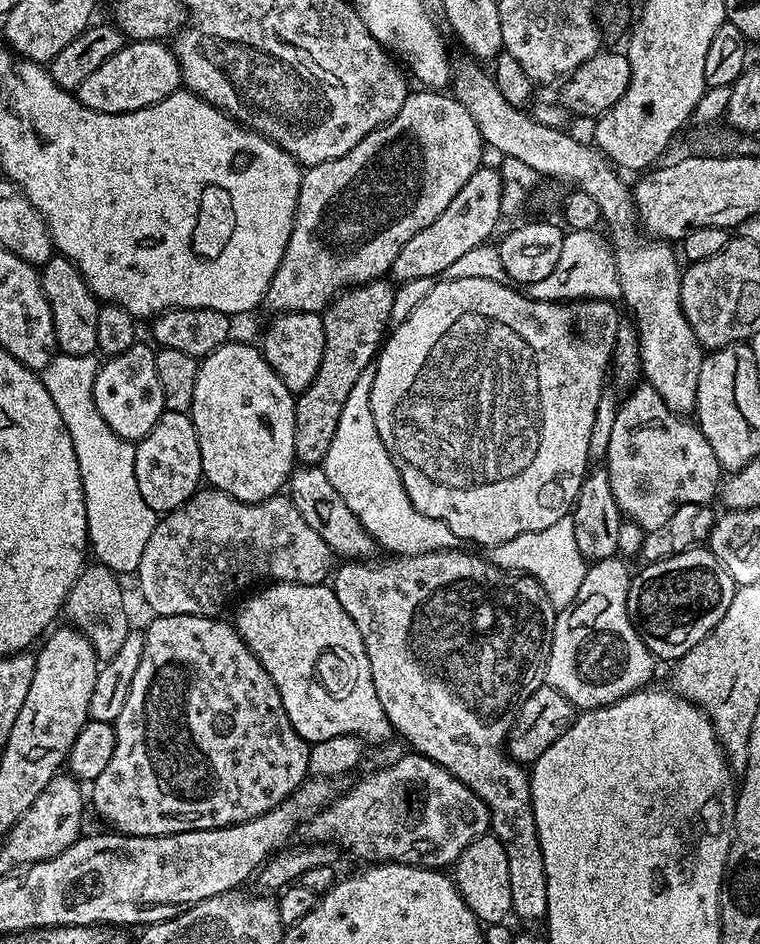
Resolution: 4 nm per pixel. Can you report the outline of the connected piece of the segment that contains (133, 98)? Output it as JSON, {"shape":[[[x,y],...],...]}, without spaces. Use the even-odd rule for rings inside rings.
{"shape":[[[137,40],[125,43],[94,74],[88,75],[77,88],[74,96],[79,104],[90,110],[98,110],[102,114],[122,114],[142,110],[146,106],[154,106],[162,102],[181,87],[180,68],[175,53],[162,42],[154,40]]]}

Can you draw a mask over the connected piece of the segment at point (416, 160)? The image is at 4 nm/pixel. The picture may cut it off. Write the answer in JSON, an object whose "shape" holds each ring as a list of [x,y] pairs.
{"shape":[[[440,90],[419,91],[406,97],[394,119],[362,138],[354,150],[342,158],[311,165],[301,175],[292,229],[267,288],[266,304],[273,308],[273,313],[323,313],[341,292],[381,279],[391,269],[394,258],[398,258],[398,250],[418,230],[426,230],[450,206],[450,198],[466,186],[466,178],[482,167],[480,131],[470,114],[451,94]]]}

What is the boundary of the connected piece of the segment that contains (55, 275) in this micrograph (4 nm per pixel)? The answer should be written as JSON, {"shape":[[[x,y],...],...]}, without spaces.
{"shape":[[[53,254],[39,269],[38,277],[52,315],[56,348],[66,356],[93,355],[97,351],[97,323],[101,305],[88,289],[88,284],[80,277],[80,272],[66,257]]]}

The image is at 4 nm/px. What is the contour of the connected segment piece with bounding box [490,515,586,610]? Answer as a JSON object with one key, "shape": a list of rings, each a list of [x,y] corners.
{"shape":[[[571,515],[554,522],[554,526],[546,526],[546,530],[518,534],[518,538],[510,538],[510,542],[496,545],[491,549],[490,560],[497,569],[505,568],[508,572],[525,572],[526,575],[533,576],[556,610],[572,605],[586,571],[586,561],[574,542]]]}

